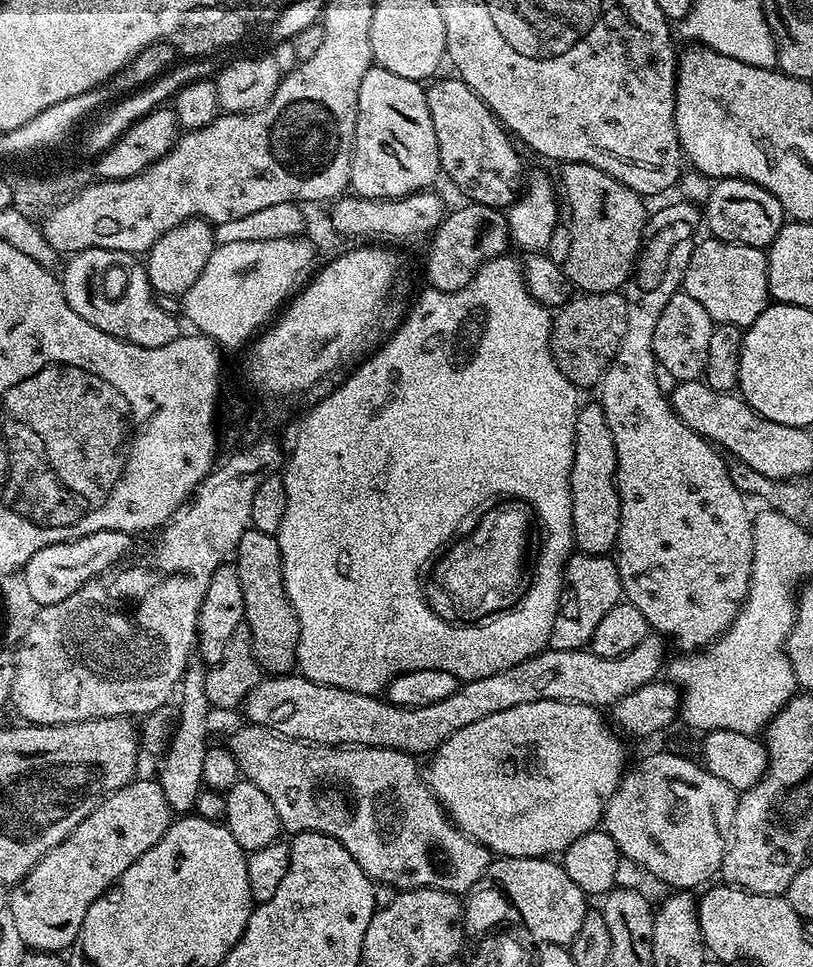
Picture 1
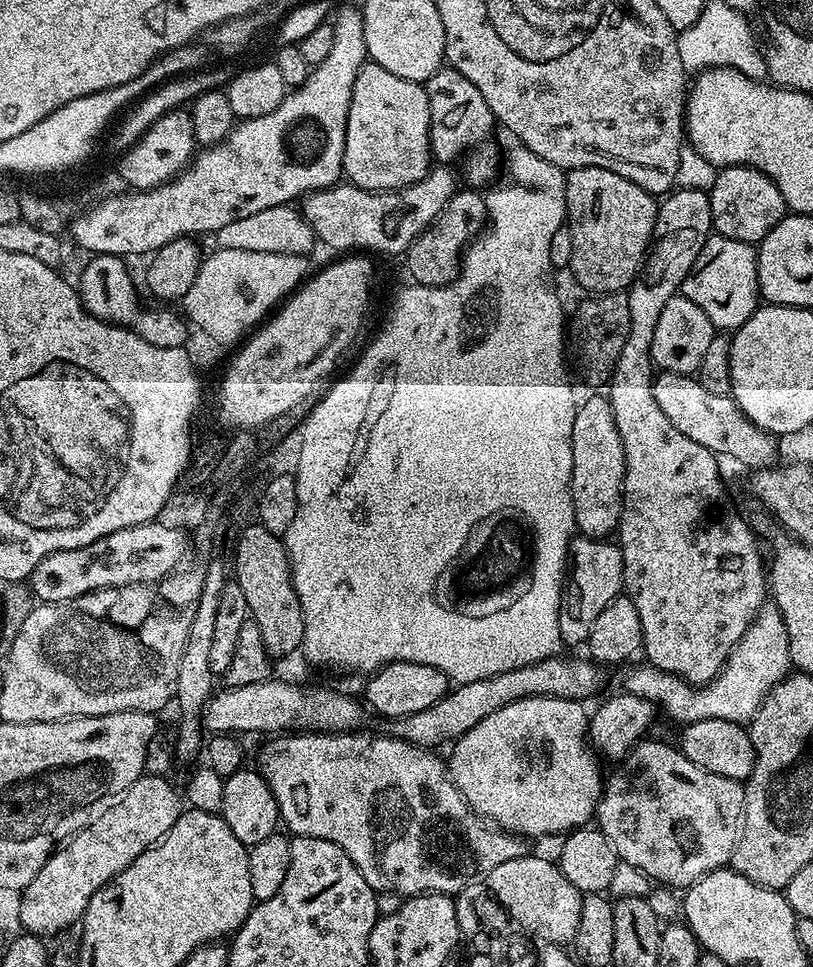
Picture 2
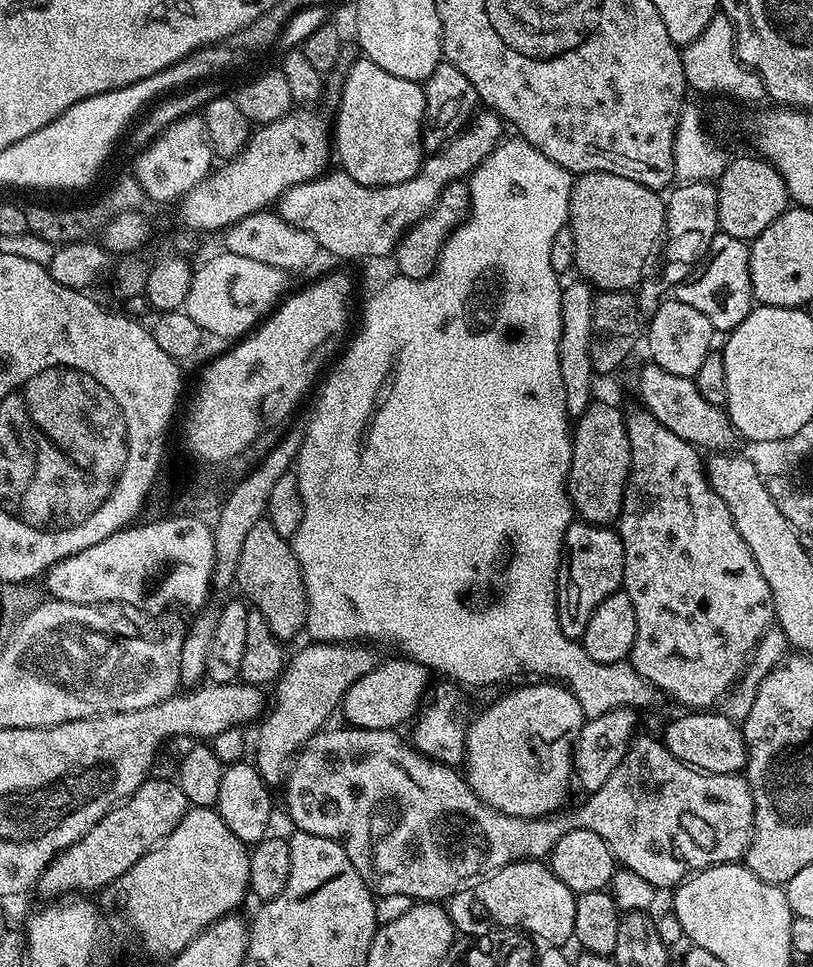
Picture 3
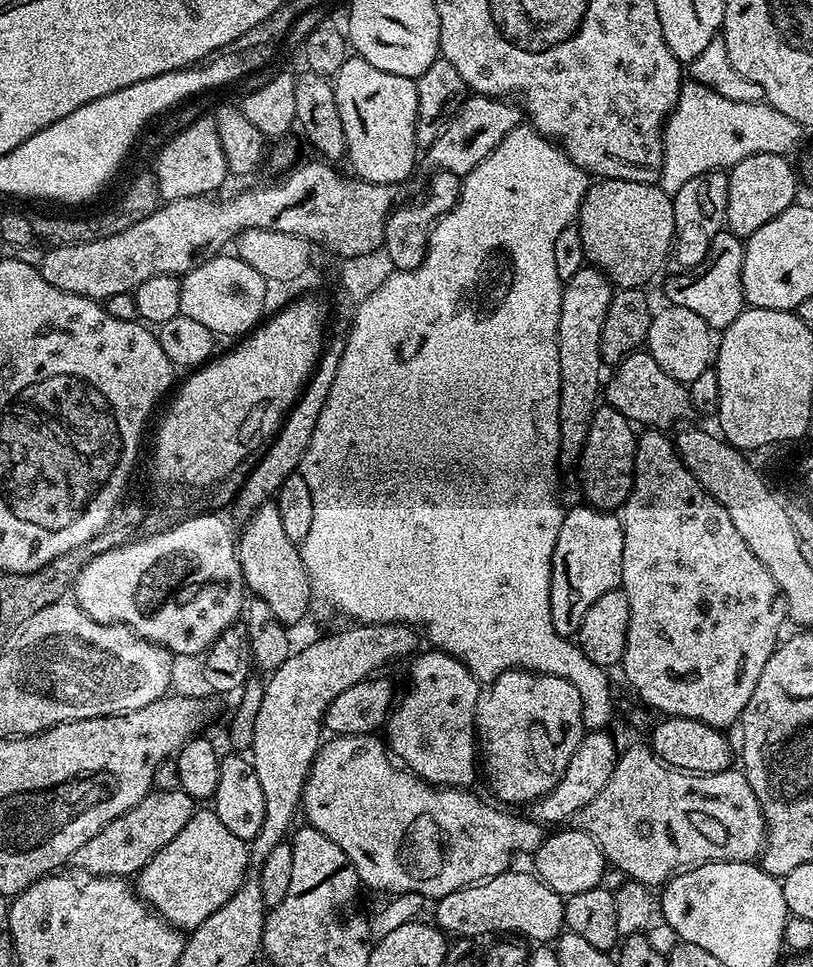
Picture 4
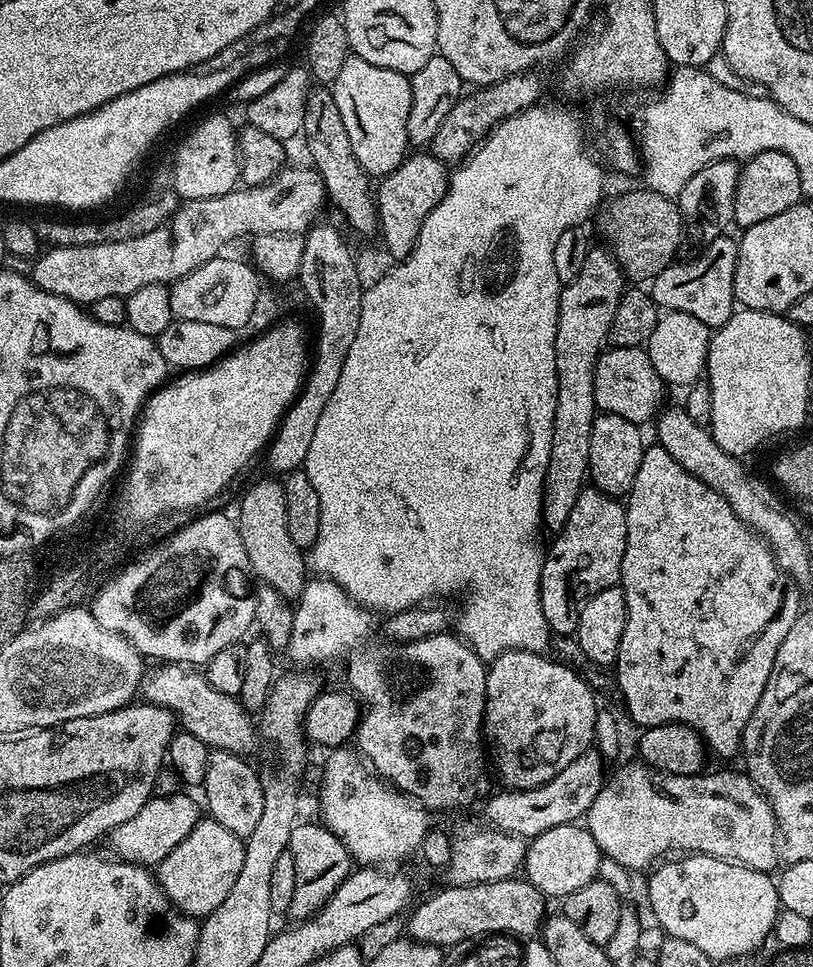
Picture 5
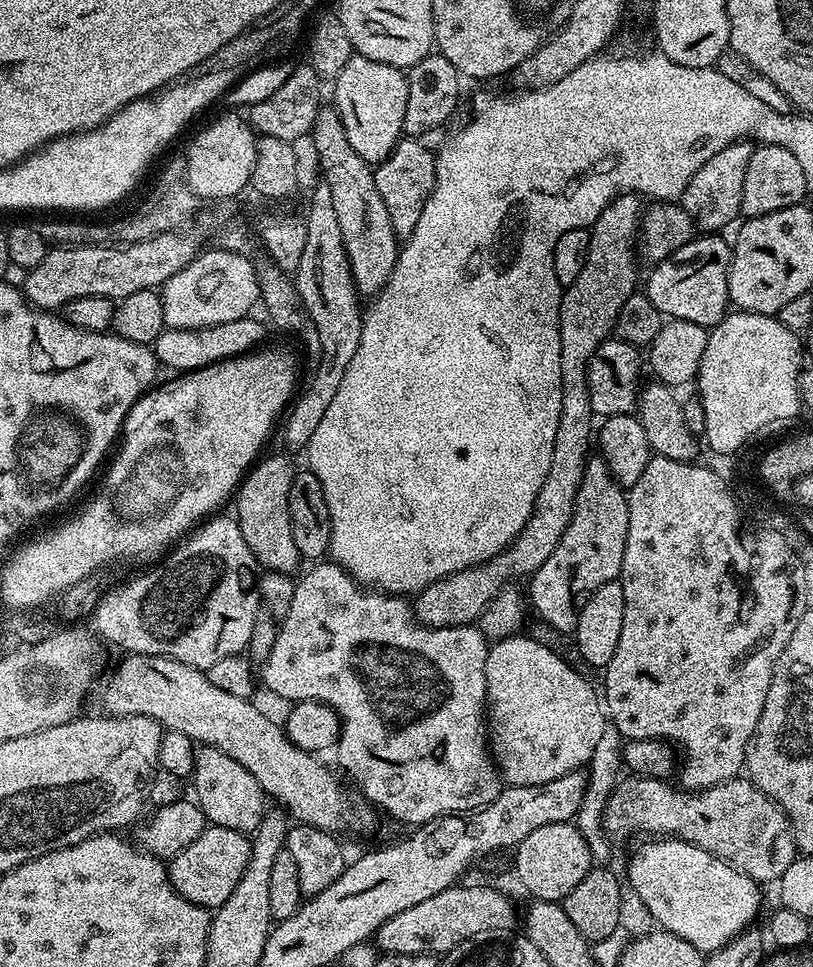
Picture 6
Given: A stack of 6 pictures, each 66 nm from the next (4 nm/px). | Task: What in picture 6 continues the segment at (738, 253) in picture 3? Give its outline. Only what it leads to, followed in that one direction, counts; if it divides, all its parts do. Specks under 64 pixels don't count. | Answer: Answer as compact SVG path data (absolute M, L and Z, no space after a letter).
M700 234L686 246L674 250L664 260L660 260L651 269L648 276L646 295L662 317L673 320L685 320L700 324L706 329L713 329L724 319L730 308L728 298L728 271L732 261L732 244L723 240L720 234Z

